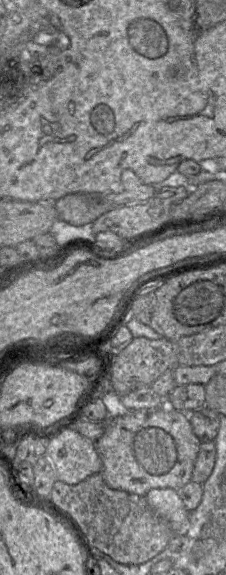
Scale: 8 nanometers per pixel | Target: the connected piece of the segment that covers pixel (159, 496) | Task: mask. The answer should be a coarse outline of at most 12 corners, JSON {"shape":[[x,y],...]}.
{"shape":[[172,488],[145,495],[173,535],[189,528],[189,511]]}

